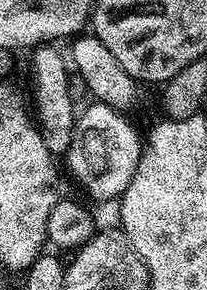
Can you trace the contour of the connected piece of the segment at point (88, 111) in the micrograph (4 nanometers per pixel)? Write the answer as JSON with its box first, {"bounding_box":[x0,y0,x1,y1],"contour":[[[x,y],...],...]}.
{"bounding_box":[65,101,145,202],"contour":[[[92,101],[90,105],[76,117],[65,160],[72,176],[89,197],[99,202],[110,198],[118,200],[123,197],[125,188],[129,188],[145,146],[126,113],[109,108],[103,102]]]}

